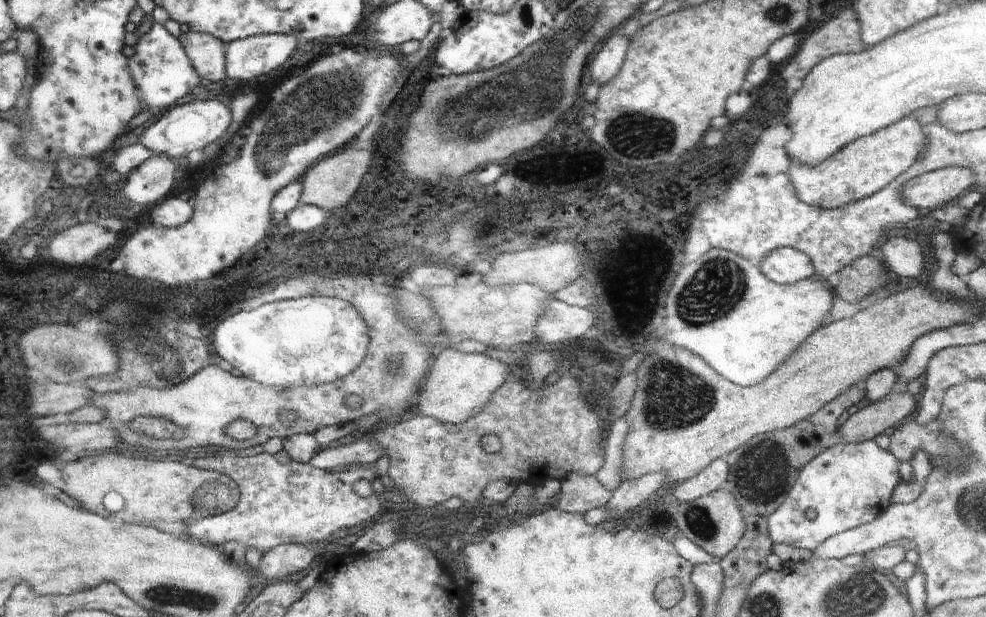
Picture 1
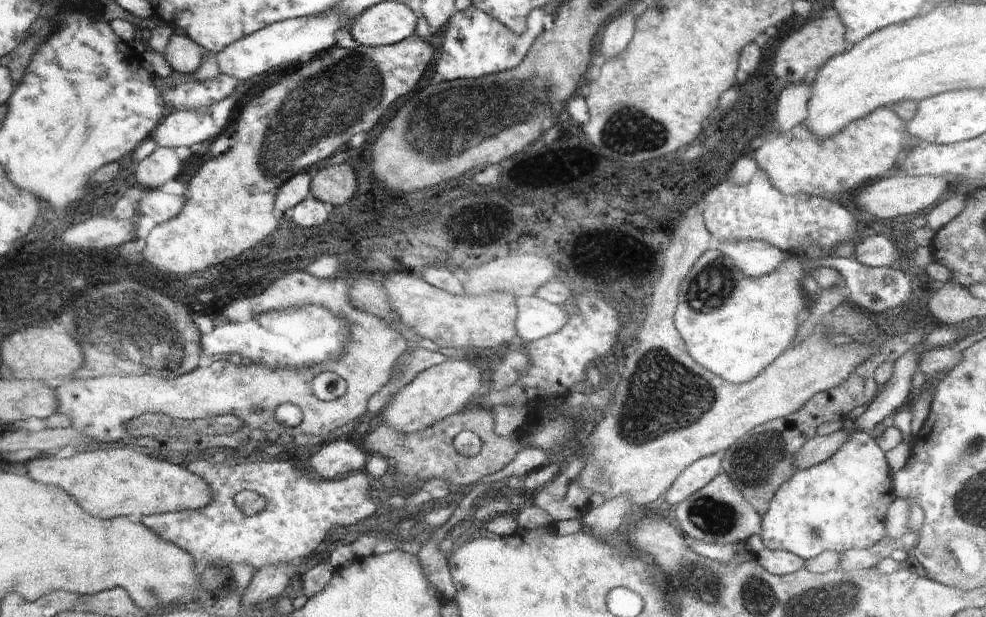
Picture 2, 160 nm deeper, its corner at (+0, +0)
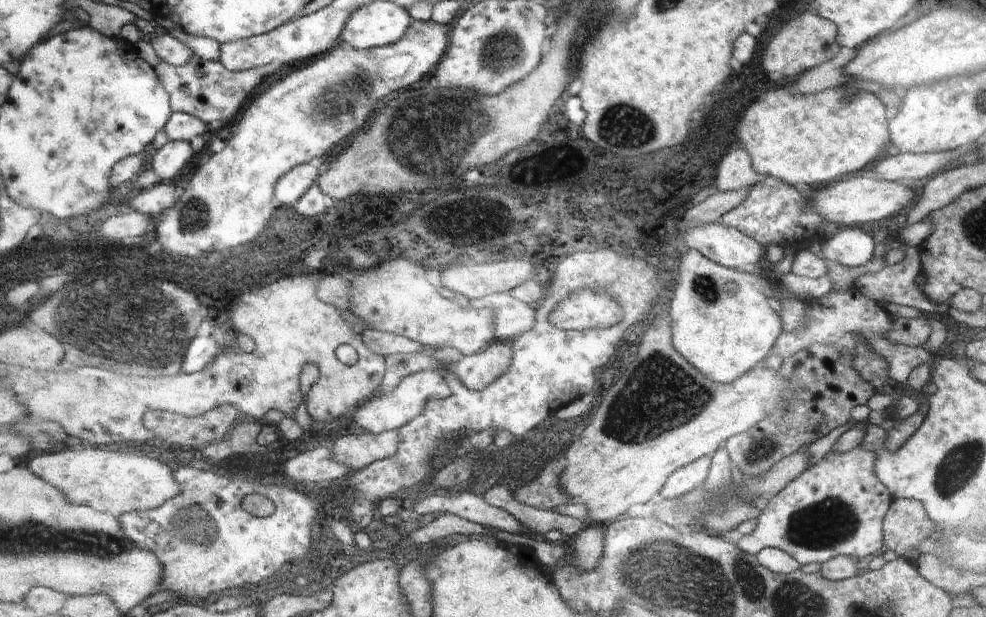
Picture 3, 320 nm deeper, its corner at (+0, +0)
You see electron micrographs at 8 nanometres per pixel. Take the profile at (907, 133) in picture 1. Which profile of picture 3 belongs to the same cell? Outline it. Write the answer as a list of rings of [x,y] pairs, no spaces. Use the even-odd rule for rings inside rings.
[[[782,86],[766,92],[752,106],[748,106],[736,122],[734,134],[738,142],[742,140],[742,146],[749,154],[752,168],[760,177],[782,178],[792,186],[827,184],[830,180],[840,179],[840,176],[850,175],[850,172],[860,172],[862,168],[868,168],[868,164],[876,160],[876,150],[880,154],[890,142],[886,108],[874,93],[864,87],[856,94],[854,89],[836,87],[808,96],[802,93],[792,94],[790,90],[791,88]]]

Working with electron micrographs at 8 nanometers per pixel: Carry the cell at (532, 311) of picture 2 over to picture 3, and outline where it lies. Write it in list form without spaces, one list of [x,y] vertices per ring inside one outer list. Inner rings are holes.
[[[492,294],[480,300],[472,300],[474,308],[490,308],[494,312],[493,328],[496,341],[511,342],[526,332],[534,322],[534,308],[516,300],[510,294]]]

